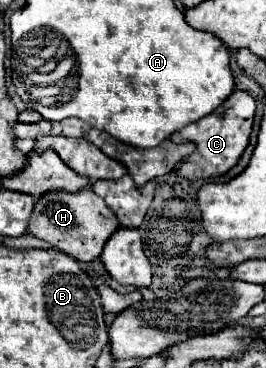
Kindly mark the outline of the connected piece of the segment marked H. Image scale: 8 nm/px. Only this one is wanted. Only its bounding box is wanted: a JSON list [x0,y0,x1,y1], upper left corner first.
[28,184,120,262]

